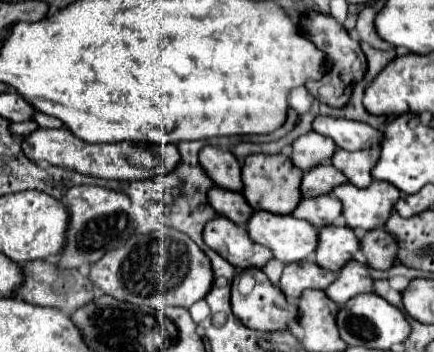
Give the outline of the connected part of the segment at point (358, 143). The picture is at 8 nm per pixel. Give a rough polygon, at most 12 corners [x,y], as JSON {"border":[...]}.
{"border":[[317,115],[311,125],[345,151],[381,143],[361,121]]}

